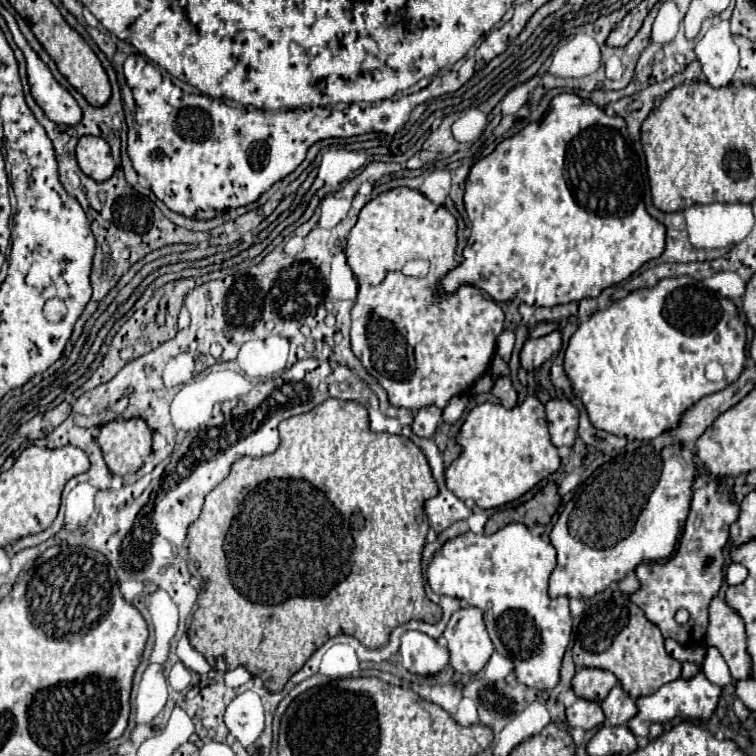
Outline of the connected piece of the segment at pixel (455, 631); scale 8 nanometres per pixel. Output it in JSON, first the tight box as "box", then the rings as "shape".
{"box":[444,606,494,676],"shape":[[[474,606],[460,608],[452,614],[444,630],[444,638],[452,668],[466,676],[478,674],[494,652],[482,620],[482,612]]]}

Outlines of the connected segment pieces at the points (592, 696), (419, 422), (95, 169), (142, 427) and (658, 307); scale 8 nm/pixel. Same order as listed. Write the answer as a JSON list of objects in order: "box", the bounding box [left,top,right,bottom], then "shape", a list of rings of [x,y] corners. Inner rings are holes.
[{"box":[572,668,616,702],"shape":[[[578,668],[572,680],[572,690],[578,698],[602,702],[608,692],[616,686],[616,676],[606,670],[596,668]]]},{"box":[412,406,442,438],"shape":[[[436,406],[420,408],[420,410],[414,414],[412,432],[414,432],[416,436],[422,436],[422,438],[432,438],[440,422],[442,422],[442,410],[438,410]]]},{"box":[76,136,116,182],"shape":[[[82,136],[78,140],[76,158],[80,170],[96,182],[108,180],[116,170],[108,142],[98,136]]]},{"box":[98,418,152,476],"shape":[[[130,418],[130,420],[124,420],[124,422],[114,420],[114,422],[108,422],[100,428],[98,444],[102,448],[106,466],[112,474],[118,474],[118,476],[134,474],[138,468],[142,468],[146,456],[152,452],[152,430],[140,418]]]},{"box":[564,276,746,440],"shape":[[[690,276],[664,278],[654,288],[634,290],[626,298],[616,300],[606,310],[600,310],[582,322],[568,342],[564,372],[594,428],[628,440],[652,440],[674,428],[682,412],[694,406],[700,398],[720,392],[738,380],[746,362],[744,346],[746,326],[740,322],[732,300],[704,288]],[[708,362],[718,362],[724,368],[724,382],[710,382],[704,376]]]}]

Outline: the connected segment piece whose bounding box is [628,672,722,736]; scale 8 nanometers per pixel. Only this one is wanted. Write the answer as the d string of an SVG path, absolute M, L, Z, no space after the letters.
M698 672L696 676L692 678L678 678L674 682L668 682L664 684L658 692L650 694L648 700L644 702L638 702L638 714L628 722L628 728L636 734L636 736L648 736L648 728L650 724L658 722L658 724L666 724L670 722L672 718L676 718L678 714L682 718L698 718L698 720L708 720L714 712L714 708L718 706L718 700L720 700L720 694L722 694L722 688L712 684L704 672Z

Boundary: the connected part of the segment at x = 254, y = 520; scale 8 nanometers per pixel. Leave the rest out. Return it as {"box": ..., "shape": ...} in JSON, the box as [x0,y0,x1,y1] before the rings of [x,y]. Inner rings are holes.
{"box":[188,398,442,692],"shape":[[[328,398],[328,402],[322,402],[308,414],[298,414],[282,424],[278,424],[280,432],[280,446],[274,454],[262,456],[262,458],[250,458],[244,456],[232,464],[230,474],[206,496],[202,514],[196,522],[190,524],[188,528],[188,554],[190,554],[190,568],[194,570],[194,562],[198,564],[198,574],[202,578],[200,594],[198,594],[198,610],[192,614],[192,624],[188,630],[190,644],[208,660],[208,664],[216,670],[232,670],[238,666],[244,666],[252,676],[258,676],[266,690],[270,692],[280,692],[288,678],[298,672],[306,660],[330,638],[336,634],[348,634],[354,636],[360,644],[366,648],[382,648],[386,646],[386,640],[390,638],[390,632],[404,622],[410,620],[422,620],[428,624],[436,624],[442,618],[442,610],[438,604],[430,602],[424,594],[424,578],[422,578],[422,550],[426,544],[426,534],[428,534],[428,516],[424,514],[424,502],[432,496],[438,494],[438,486],[432,478],[430,466],[426,462],[426,456],[422,450],[408,438],[404,436],[394,436],[386,432],[372,432],[368,430],[368,412],[364,406],[356,402],[340,402],[336,398]],[[324,496],[332,504],[332,508],[326,508],[324,512]],[[338,512],[344,518],[344,522],[350,526],[354,534],[354,544],[352,544],[352,534],[350,538],[342,538],[338,534]]]}

